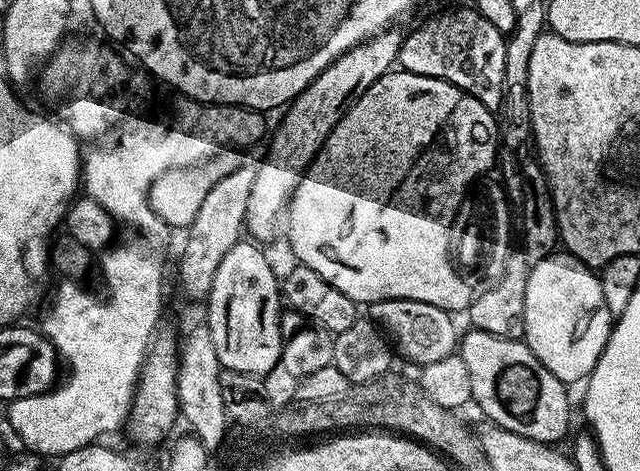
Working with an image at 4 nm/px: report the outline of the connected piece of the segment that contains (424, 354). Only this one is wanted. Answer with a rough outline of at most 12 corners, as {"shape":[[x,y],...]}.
{"shape":[[390,298],[368,319],[396,353],[424,366],[456,351],[448,311]]}

